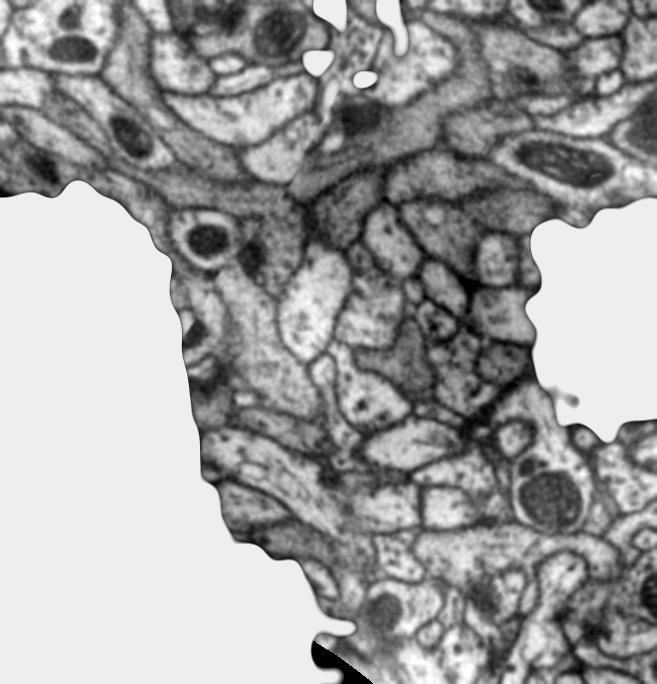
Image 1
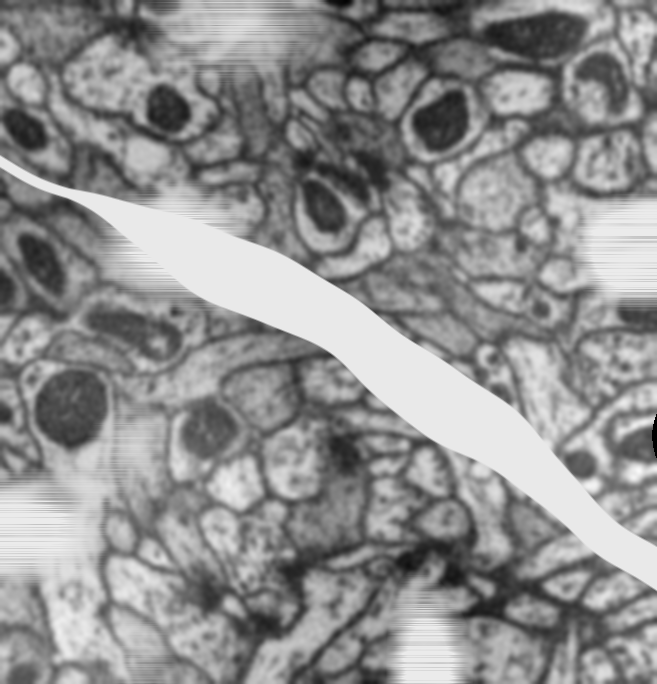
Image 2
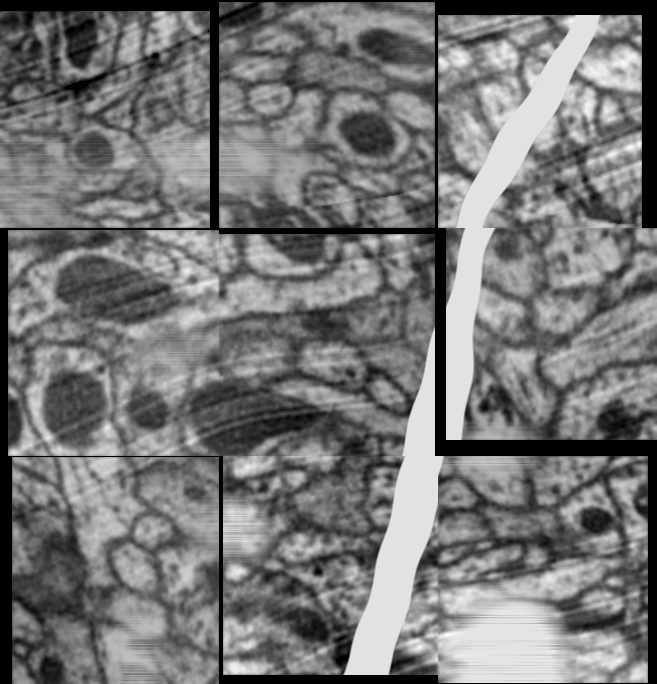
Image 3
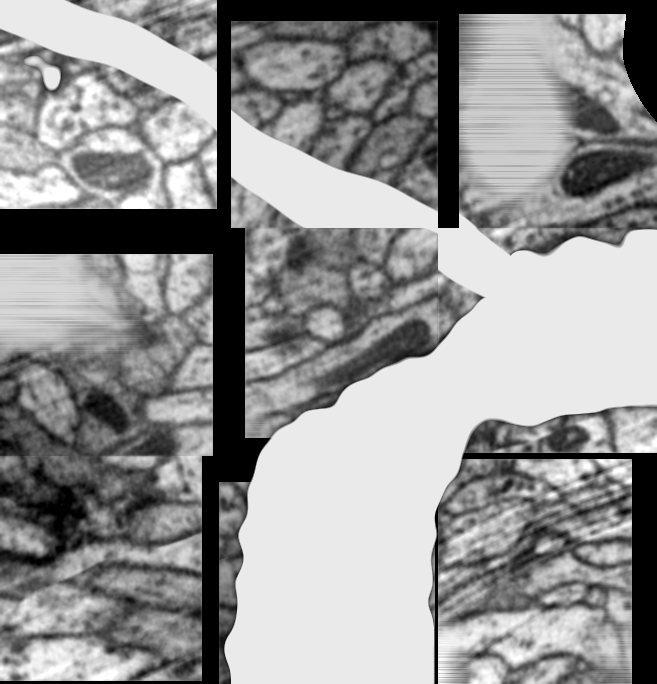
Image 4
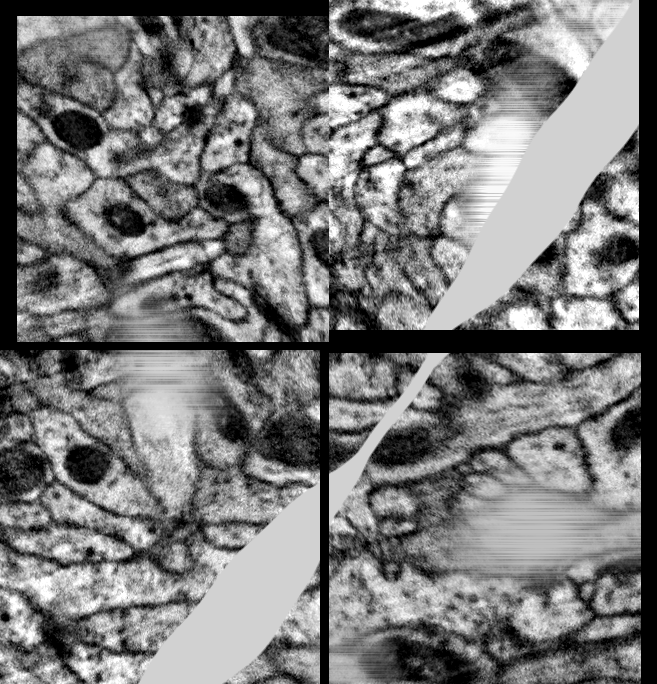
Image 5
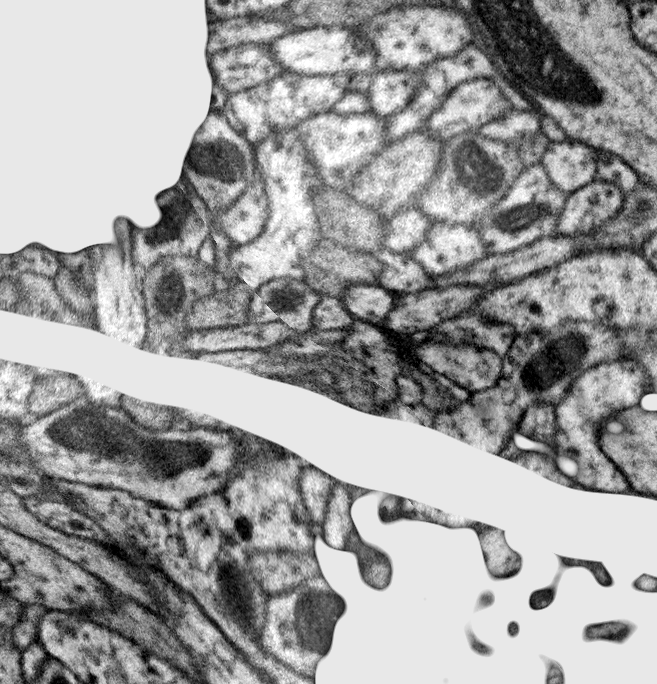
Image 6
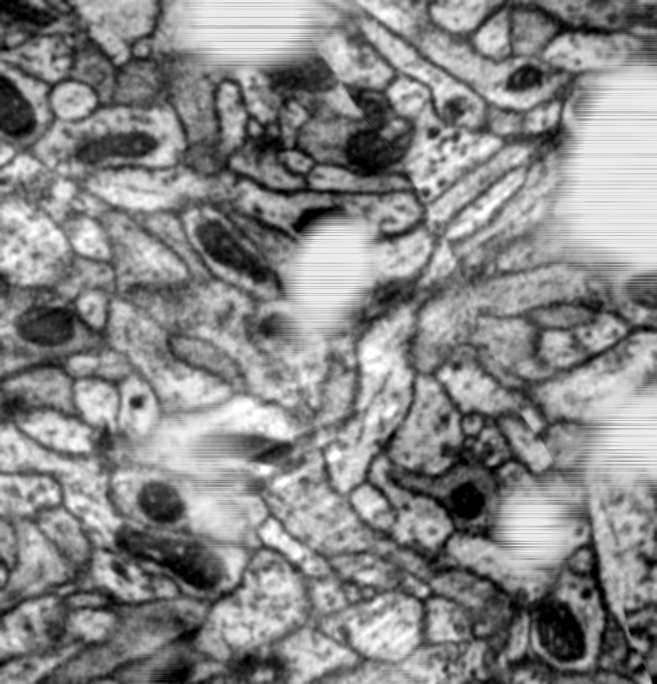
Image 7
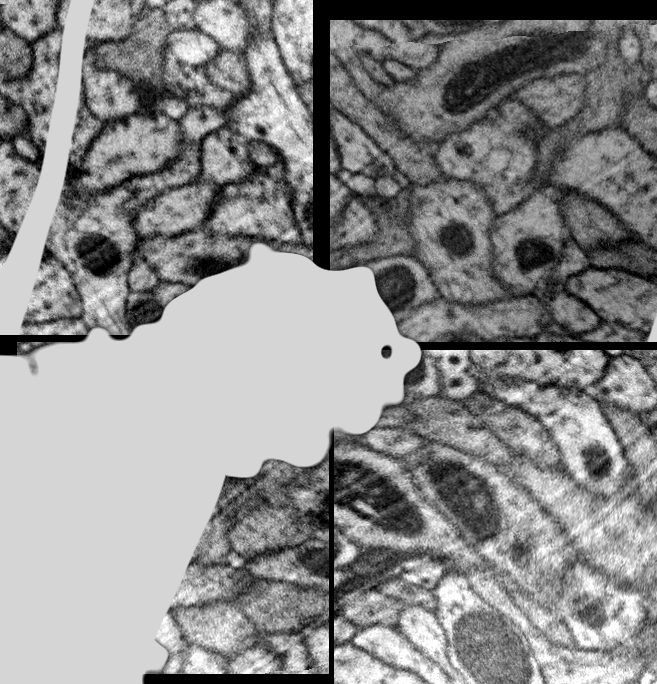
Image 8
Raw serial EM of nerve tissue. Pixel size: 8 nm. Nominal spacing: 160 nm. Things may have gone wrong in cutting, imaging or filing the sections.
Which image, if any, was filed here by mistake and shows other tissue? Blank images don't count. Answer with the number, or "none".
none

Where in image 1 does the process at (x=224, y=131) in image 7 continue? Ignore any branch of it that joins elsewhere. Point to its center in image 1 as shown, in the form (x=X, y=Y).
(x=151, y=1)

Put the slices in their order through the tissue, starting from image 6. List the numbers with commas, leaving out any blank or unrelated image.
6, 4, 5, 3, 2, 8, 1, 7

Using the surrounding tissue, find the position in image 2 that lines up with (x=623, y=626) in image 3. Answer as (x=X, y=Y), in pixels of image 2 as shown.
(x=571, y=621)

